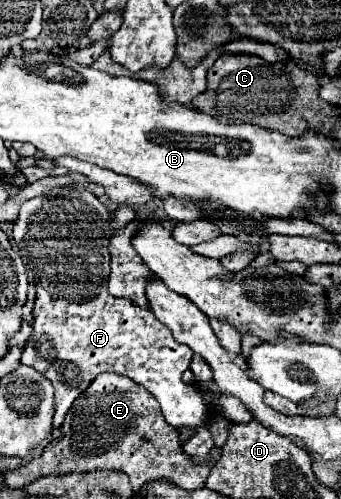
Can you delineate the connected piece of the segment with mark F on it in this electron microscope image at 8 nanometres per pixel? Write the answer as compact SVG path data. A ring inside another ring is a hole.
M37 284L37 294L35 294L35 306L31 312L31 326L33 334L27 338L21 354L21 364L37 368L37 372L45 374L49 380L53 380L55 386L55 416L53 416L53 426L59 428L63 424L63 418L67 410L71 408L73 400L95 380L97 374L101 372L115 372L129 376L133 382L141 384L151 396L157 398L161 404L165 420L175 426L191 426L197 428L195 436L183 444L183 450L187 456L191 456L193 462L203 464L209 460L209 452L213 450L213 440L211 434L207 432L207 406L199 396L199 390L194 385L179 384L179 378L183 372L189 368L189 358L191 350L187 350L183 344L177 344L171 338L171 332L167 326L163 326L153 312L135 306L131 300L119 300L107 292L107 284L93 284L93 288L85 288L85 296L69 296L69 292L61 292L61 288L49 288L49 284Z

